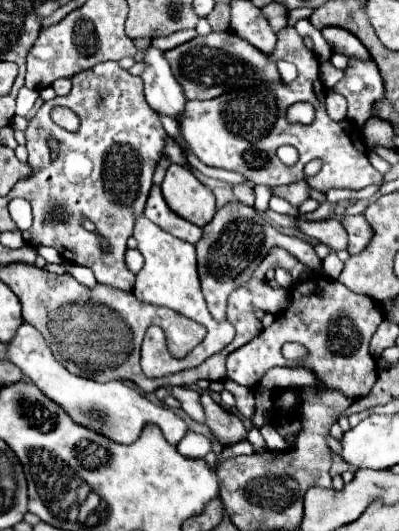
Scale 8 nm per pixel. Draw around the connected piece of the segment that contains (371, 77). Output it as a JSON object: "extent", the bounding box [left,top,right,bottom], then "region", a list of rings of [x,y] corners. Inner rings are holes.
{"extent":[333,60,383,126],"region":[[[349,60],[345,78],[339,80],[333,88],[333,92],[339,92],[349,102],[349,114],[347,118],[353,120],[357,126],[363,126],[367,118],[373,114],[373,102],[381,100],[383,94],[383,82],[377,70],[377,64],[373,60]]]}

